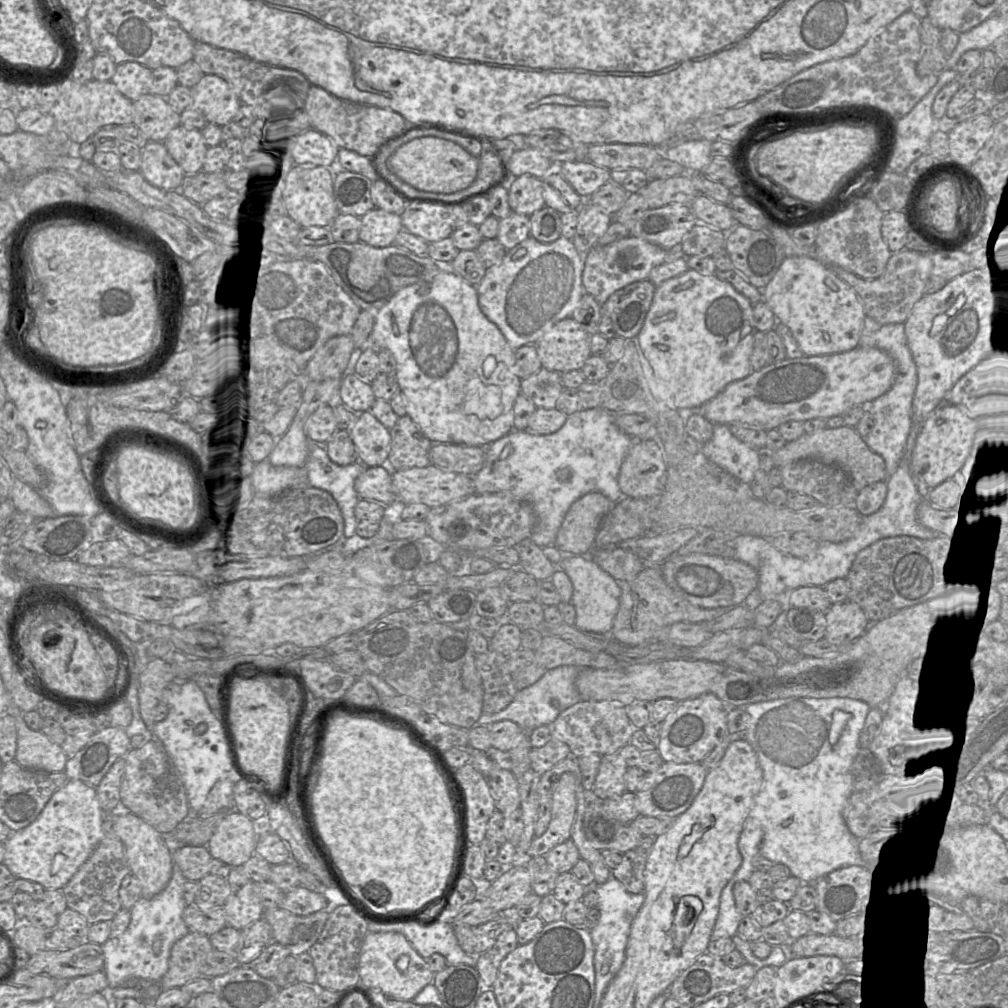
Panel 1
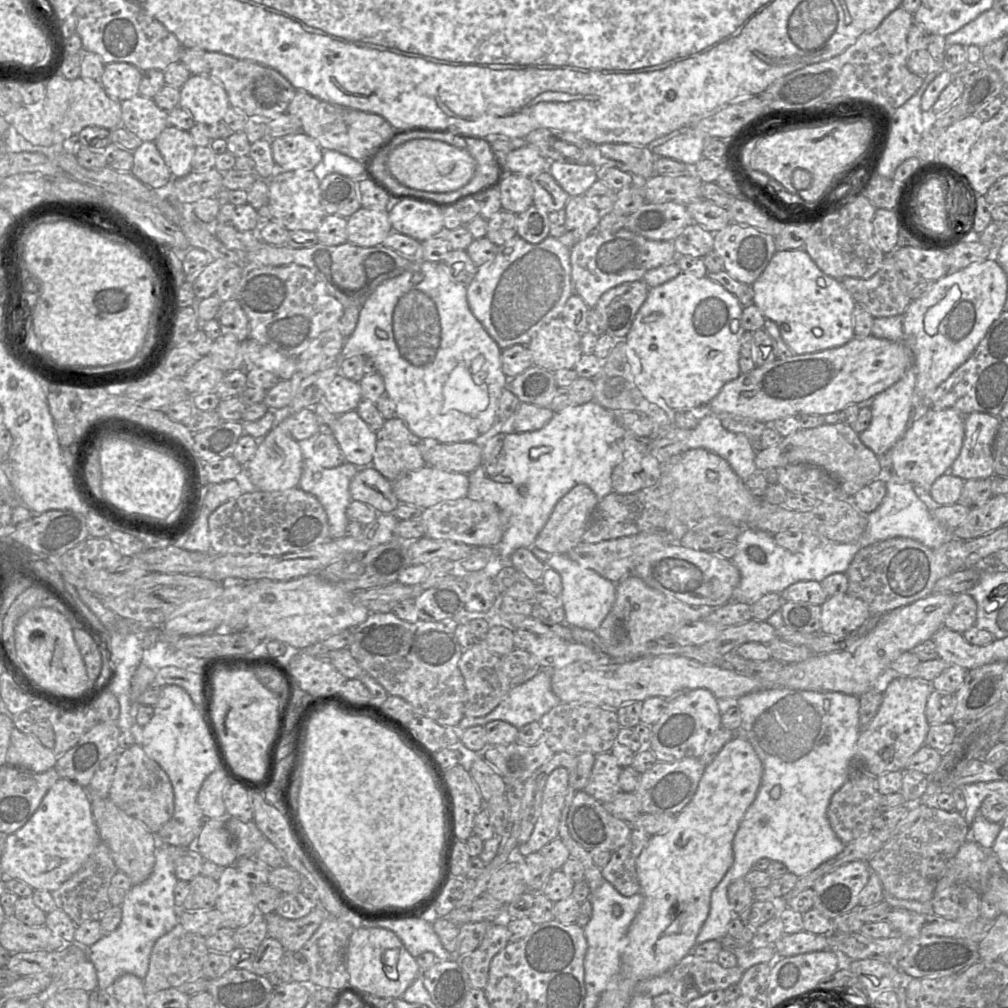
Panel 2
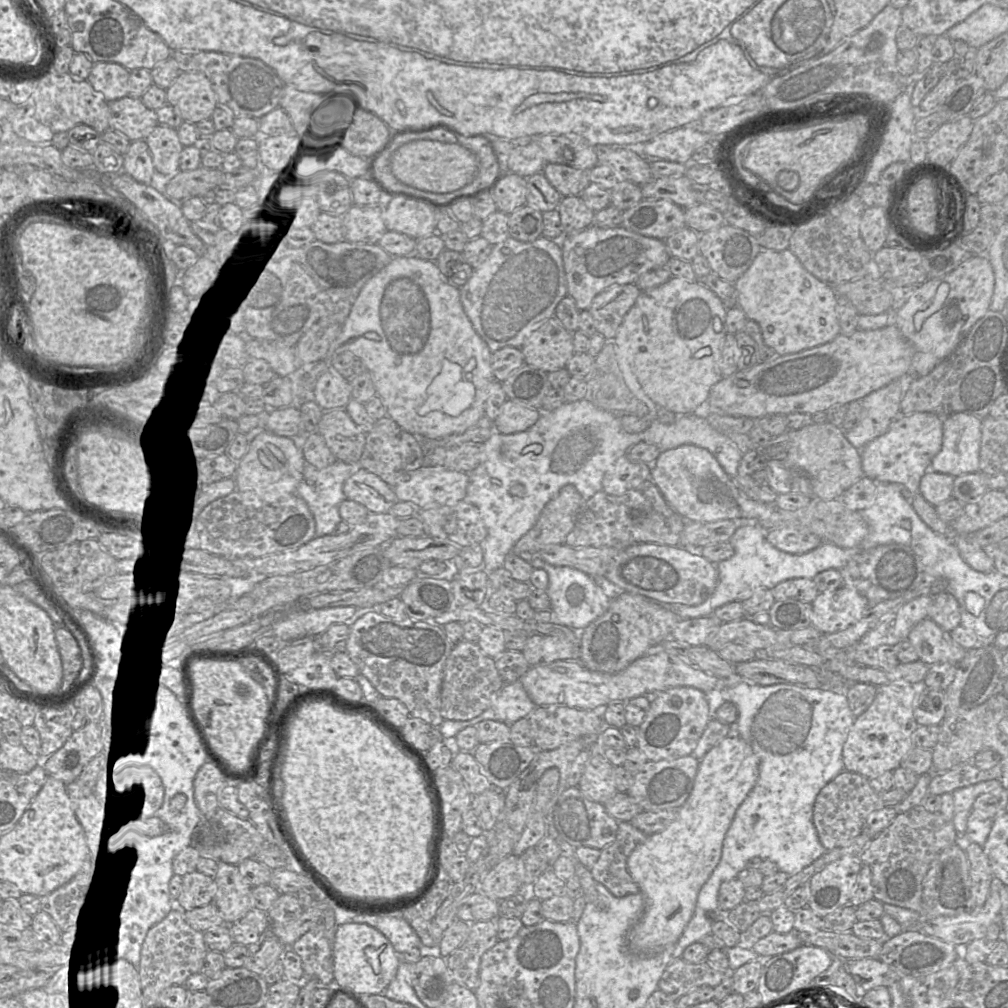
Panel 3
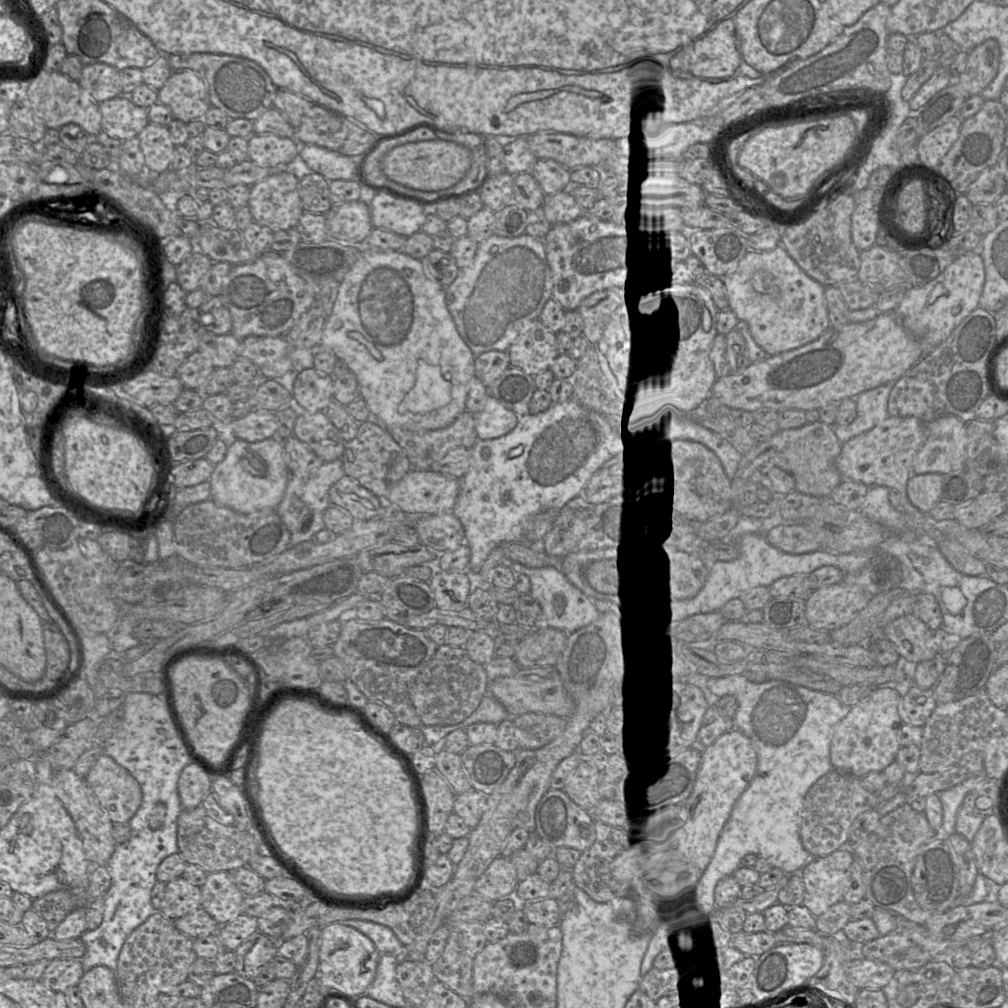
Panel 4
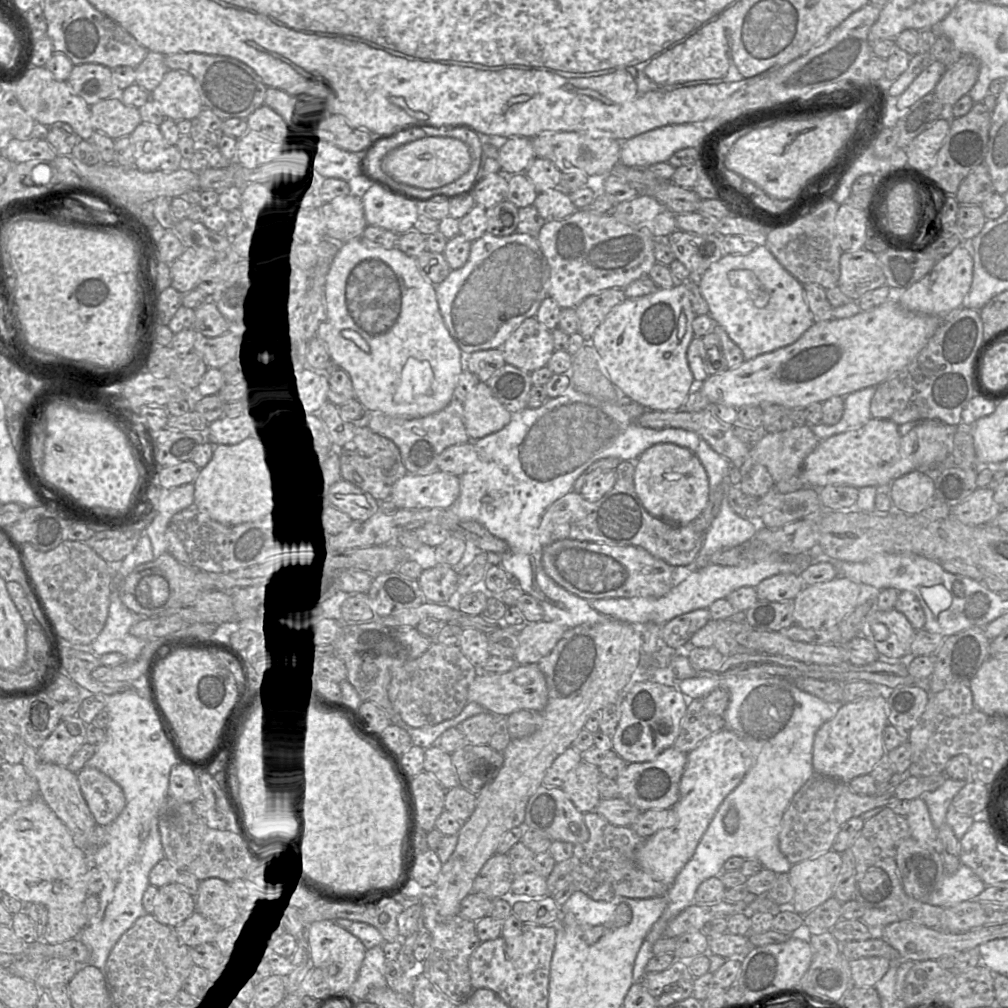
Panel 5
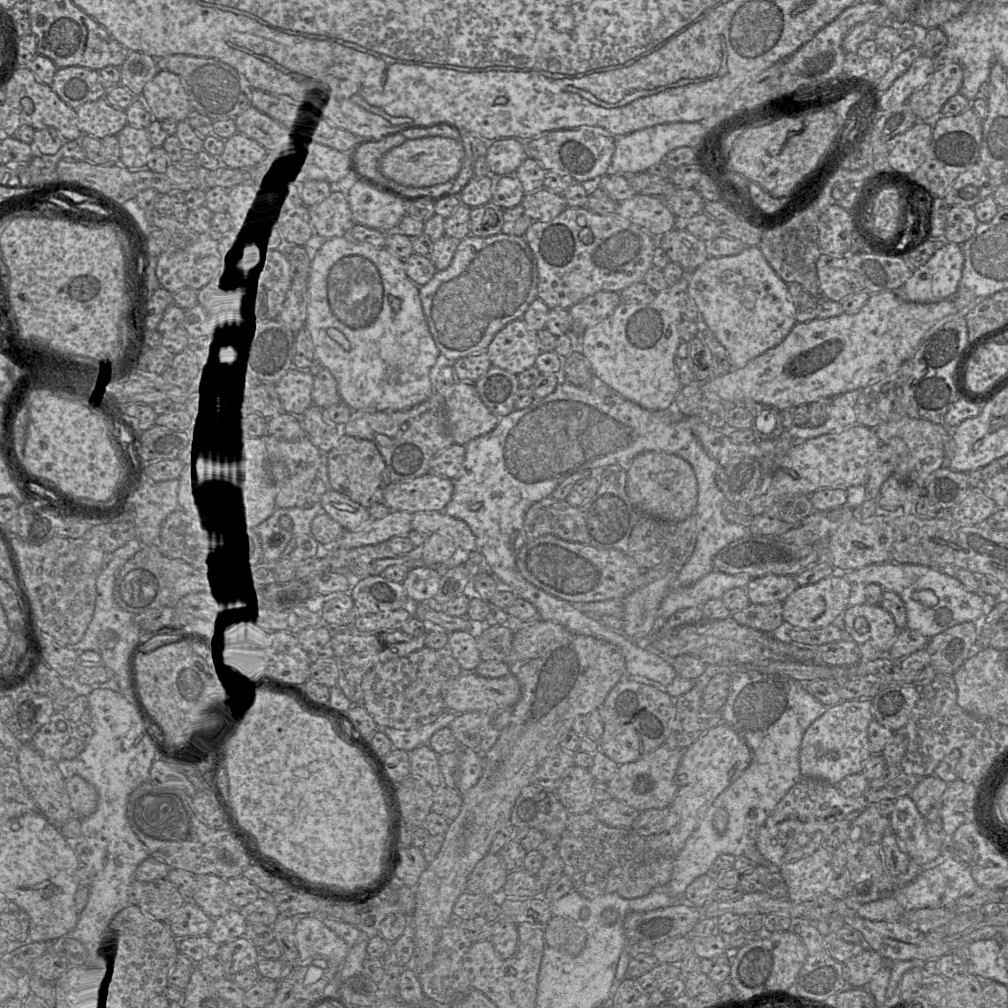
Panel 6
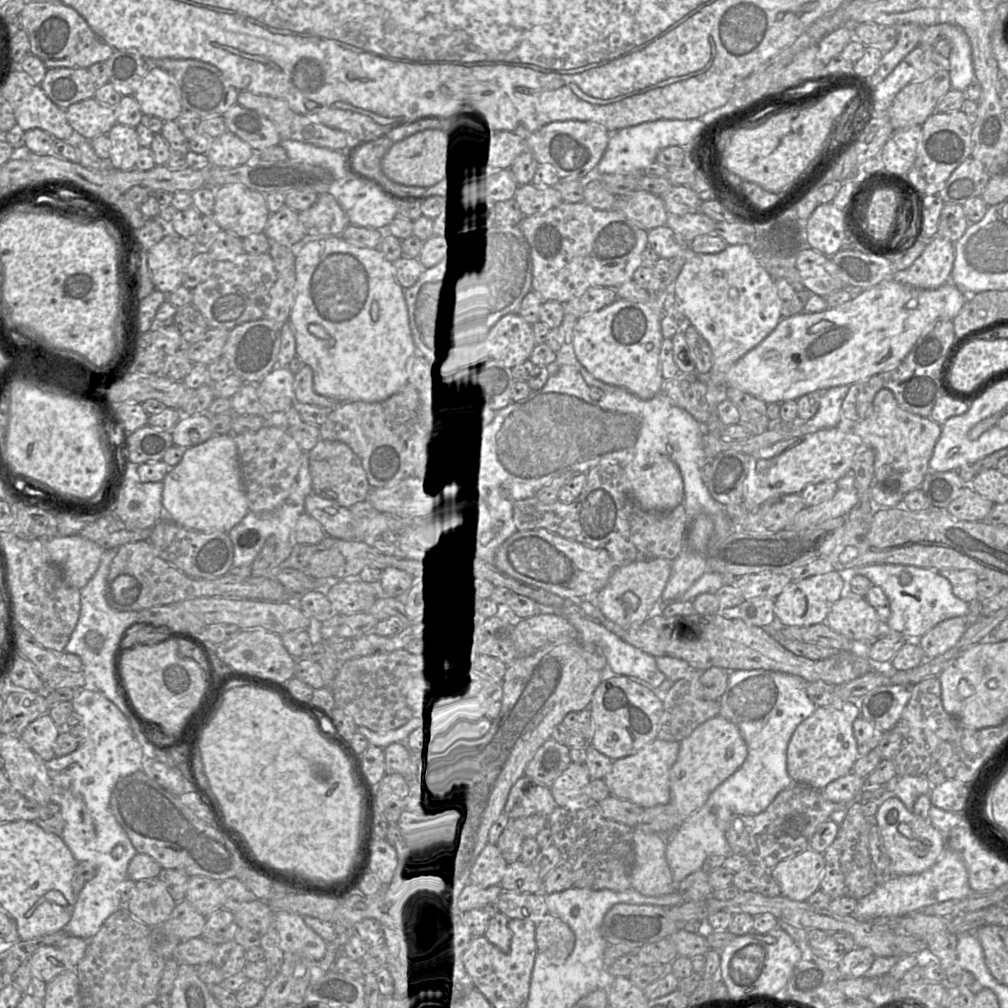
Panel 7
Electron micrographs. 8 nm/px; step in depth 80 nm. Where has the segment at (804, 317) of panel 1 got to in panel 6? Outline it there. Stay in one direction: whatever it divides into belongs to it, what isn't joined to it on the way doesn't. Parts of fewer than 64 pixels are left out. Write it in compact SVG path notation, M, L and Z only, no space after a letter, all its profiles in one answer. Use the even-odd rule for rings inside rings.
M747 246L733 256L709 257L688 274L688 293L700 312L701 325L708 329L728 352L733 368L780 344L797 323L788 285L774 272L757 246Z

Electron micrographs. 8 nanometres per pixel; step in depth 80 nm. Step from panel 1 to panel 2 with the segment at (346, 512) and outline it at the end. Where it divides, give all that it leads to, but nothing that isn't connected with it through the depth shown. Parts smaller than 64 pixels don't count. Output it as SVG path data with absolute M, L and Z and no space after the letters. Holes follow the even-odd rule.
M310 458L304 460L298 487L314 495L324 507L331 538L345 536L346 526L350 522L346 509L352 501L349 485L359 469L348 462L333 468L323 468Z

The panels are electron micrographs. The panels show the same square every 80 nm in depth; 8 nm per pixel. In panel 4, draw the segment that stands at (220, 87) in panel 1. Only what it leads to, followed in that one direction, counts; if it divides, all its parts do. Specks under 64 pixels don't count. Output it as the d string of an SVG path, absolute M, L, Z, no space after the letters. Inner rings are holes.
M192 70L173 71L158 90L158 102L167 106L175 119L186 124L203 119L211 107L206 82Z

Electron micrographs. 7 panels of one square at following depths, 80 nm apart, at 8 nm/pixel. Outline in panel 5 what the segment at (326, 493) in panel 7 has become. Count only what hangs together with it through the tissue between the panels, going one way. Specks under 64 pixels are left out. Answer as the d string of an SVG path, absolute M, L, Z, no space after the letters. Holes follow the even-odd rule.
M357 426L352 440L335 452L335 475L337 480L348 481L377 501L386 501L397 480L407 474L397 446L367 426Z

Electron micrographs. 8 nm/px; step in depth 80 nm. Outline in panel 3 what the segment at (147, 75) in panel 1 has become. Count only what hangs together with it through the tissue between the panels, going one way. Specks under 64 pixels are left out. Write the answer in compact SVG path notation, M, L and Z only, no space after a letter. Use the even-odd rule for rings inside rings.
M113 62L94 63L87 81L107 102L128 96L130 70Z

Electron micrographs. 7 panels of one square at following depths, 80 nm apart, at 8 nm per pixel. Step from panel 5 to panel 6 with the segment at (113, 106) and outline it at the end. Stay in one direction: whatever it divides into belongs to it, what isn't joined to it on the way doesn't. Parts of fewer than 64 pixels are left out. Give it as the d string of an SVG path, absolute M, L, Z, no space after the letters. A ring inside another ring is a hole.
M105 98L81 105L76 113L83 135L98 139L116 136L128 125L125 110L113 107Z

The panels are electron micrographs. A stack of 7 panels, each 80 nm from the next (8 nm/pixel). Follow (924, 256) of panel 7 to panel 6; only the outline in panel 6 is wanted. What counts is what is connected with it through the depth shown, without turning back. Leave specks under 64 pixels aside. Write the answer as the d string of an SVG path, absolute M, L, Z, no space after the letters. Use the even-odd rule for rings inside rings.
M948 242L894 293L905 301L918 304L951 298L958 290L963 264L961 245Z

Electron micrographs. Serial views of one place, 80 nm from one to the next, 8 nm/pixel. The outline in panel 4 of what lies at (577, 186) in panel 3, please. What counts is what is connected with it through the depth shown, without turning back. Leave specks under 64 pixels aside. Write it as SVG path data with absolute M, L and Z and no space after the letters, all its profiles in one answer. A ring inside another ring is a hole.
M538 159L531 174L546 195L567 191L571 185L571 171L553 160Z

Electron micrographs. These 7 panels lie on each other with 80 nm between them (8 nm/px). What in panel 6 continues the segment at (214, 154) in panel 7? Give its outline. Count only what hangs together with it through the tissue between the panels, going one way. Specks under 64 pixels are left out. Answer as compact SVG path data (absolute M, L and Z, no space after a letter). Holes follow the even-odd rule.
M236 133L225 140L224 150L219 158L228 168L250 168L261 164L267 152L257 141Z

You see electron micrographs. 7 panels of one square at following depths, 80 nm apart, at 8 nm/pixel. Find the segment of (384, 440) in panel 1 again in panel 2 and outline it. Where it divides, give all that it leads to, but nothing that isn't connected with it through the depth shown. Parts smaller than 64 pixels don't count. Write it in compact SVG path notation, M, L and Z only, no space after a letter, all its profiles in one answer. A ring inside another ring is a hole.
M355 410L338 415L327 430L336 439L346 462L358 467L371 466L376 447L376 431Z

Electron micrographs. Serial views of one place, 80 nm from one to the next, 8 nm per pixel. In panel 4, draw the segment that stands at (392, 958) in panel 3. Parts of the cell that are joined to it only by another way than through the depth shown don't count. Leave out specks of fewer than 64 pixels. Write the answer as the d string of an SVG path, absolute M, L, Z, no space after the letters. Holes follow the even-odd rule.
M331 923L321 929L316 979L322 986L350 995L361 996L372 984L380 953L373 942L355 928Z

